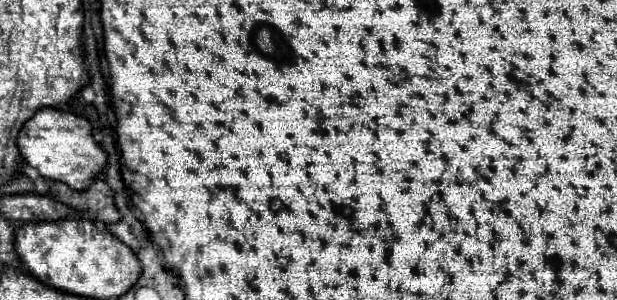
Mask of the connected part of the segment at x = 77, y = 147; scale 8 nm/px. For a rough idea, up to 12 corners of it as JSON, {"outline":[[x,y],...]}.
{"outline":[[38,110],[20,130],[24,160],[86,190],[108,164],[90,122]]}

